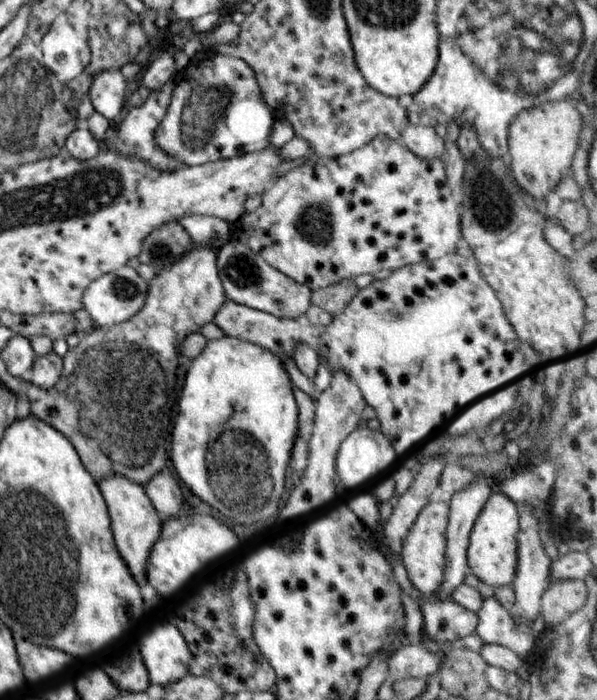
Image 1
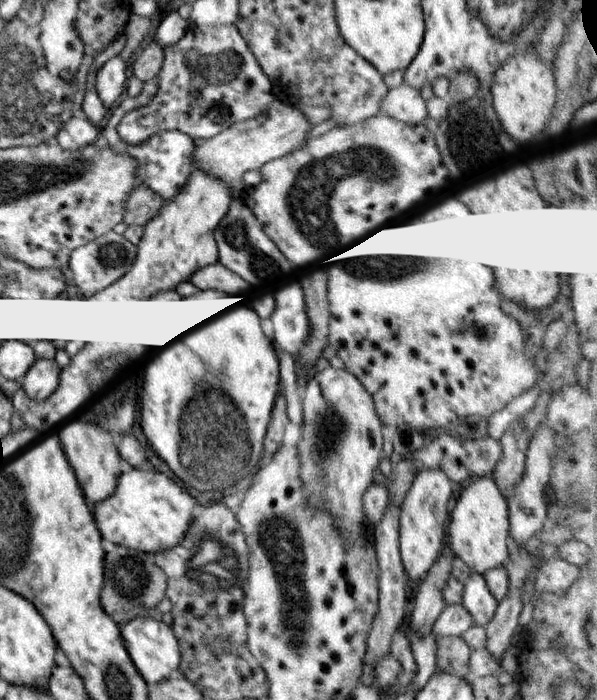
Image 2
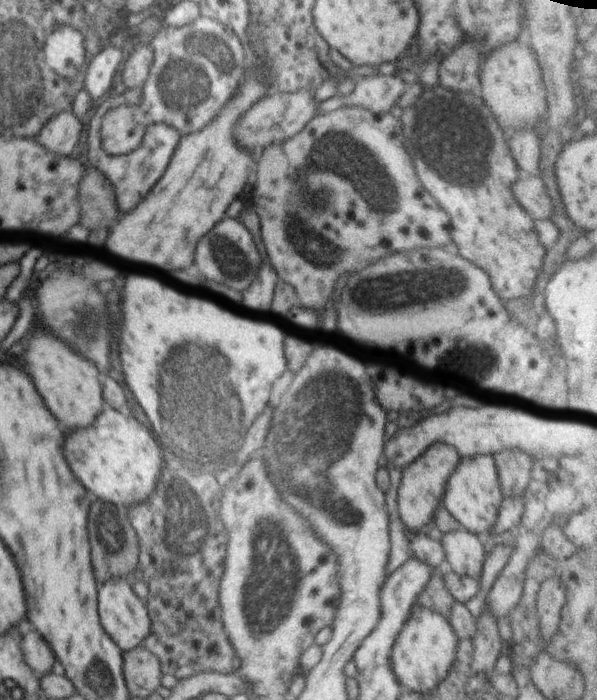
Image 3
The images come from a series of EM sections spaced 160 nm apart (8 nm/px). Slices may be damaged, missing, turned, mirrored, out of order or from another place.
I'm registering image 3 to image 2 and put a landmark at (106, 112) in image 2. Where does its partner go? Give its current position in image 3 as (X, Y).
(100, 97)

